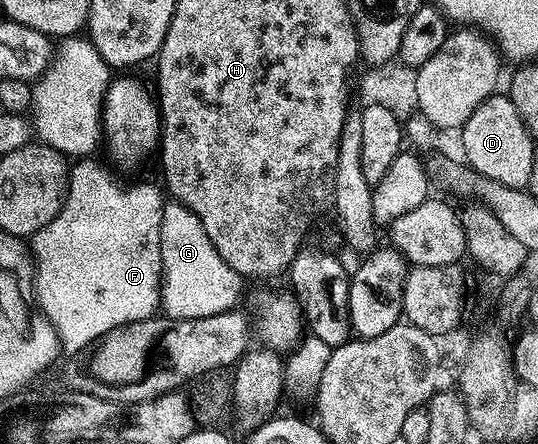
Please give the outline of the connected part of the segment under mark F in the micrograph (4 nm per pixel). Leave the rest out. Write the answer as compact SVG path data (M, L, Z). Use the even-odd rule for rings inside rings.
M79 160L70 167L67 199L63 201L61 212L57 212L57 216L53 216L53 220L38 230L29 242L35 263L33 294L38 309L59 333L59 345L64 355L86 351L113 328L152 317L161 306L164 191L151 182L122 190L101 163L91 161L95 160Z

